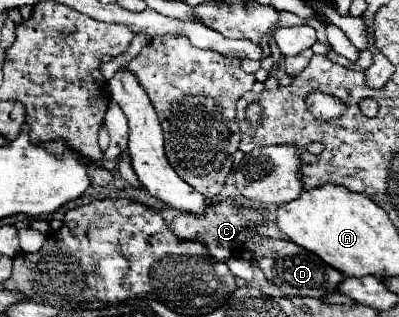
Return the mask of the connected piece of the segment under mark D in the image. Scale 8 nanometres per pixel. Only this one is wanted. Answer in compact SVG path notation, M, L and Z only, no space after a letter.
M261 235L253 237L251 241L247 241L245 245L255 261L259 263L259 267L263 269L265 277L269 281L273 281L283 293L285 297L293 297L293 295L303 295L303 297L323 297L329 293L335 293L335 287L345 279L343 273L339 273L337 269L329 267L327 263L323 263L317 255L309 253L307 249L299 247L293 241L283 241L283 239L263 239Z

